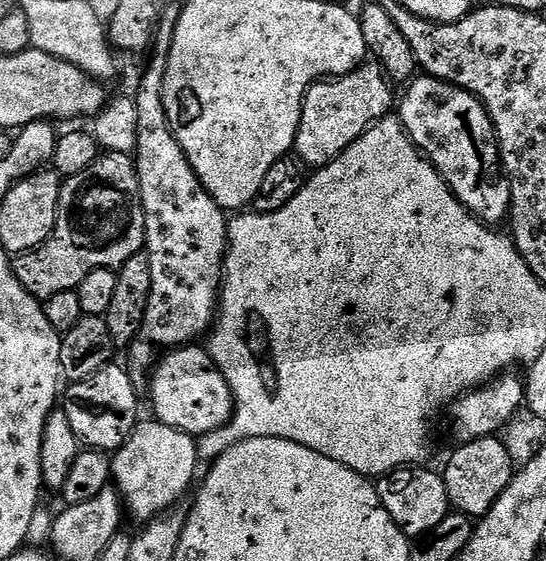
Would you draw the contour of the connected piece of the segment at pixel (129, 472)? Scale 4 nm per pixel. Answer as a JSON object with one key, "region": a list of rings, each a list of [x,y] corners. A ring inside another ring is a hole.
{"region":[[[154,417],[146,419],[136,423],[111,460],[113,483],[126,514],[139,519],[140,524],[149,523],[176,506],[187,486],[196,482],[195,470],[201,466],[196,436],[186,435],[181,429],[160,423]]]}

